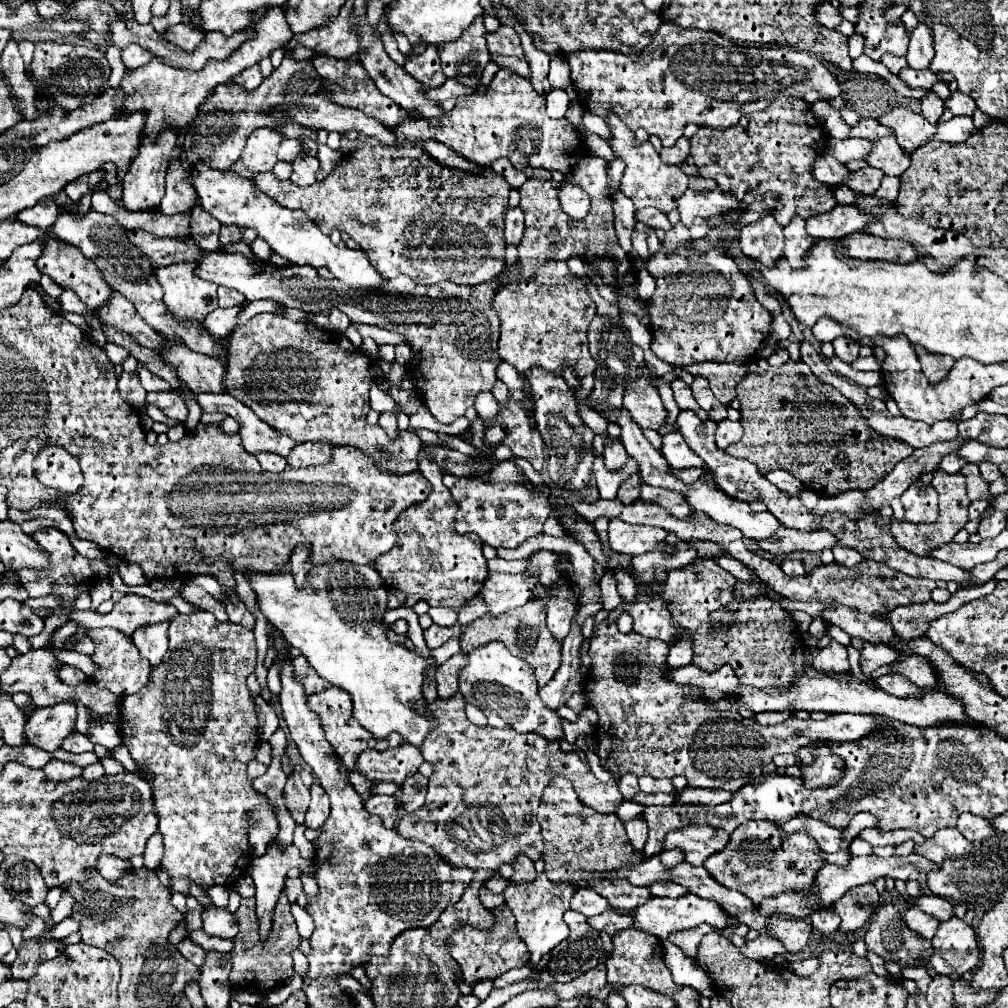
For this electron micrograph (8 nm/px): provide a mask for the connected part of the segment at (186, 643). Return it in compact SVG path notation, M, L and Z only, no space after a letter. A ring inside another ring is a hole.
M211 612L181 614L169 626L169 650L163 656L163 662L151 670L151 678L149 678L147 686L143 690L139 690L139 694L129 694L127 698L123 698L123 704L121 704L119 728L121 728L123 744L129 748L131 758L137 762L137 766L141 770L145 770L145 774L153 776L153 780L151 780L153 806L155 806L155 814L159 818L159 832L163 834L163 846L165 846L165 856L161 860L161 868L167 870L167 874L171 876L171 890L181 892L185 896L189 894L191 882L195 882L203 888L209 888L211 884L221 884L221 886L235 884L239 880L239 876L243 876L251 864L249 838L247 838L247 830L251 828L251 822L255 822L251 818L251 812L257 804L265 804L269 800L265 794L257 792L253 788L253 784L247 780L247 764L255 758L255 746L259 742L255 704L253 704L251 692L245 684L247 676L255 670L255 660L257 660L257 648L255 648L255 636L251 630L247 630L239 624L233 624L233 622L219 622Z

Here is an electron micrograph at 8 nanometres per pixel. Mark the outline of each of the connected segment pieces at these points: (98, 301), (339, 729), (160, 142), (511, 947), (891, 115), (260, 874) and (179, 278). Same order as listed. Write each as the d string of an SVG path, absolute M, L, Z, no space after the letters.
M59 240L43 242L43 258L39 258L39 272L47 274L61 288L73 290L93 310L103 306L111 294L111 288L107 286L107 282L99 274L97 266L89 258L85 258L79 248L75 248L73 244L67 244L67 242L59 242Z
M331 686L331 688L323 690L323 692L311 694L311 696L307 698L307 706L309 706L313 712L317 712L319 720L321 720L321 726L323 726L323 730L325 730L327 742L331 742L331 746L335 748L335 752L339 754L341 762L343 762L347 768L355 766L355 758L357 758L365 748L371 748L371 746L373 746L375 750L387 750L387 748L399 746L399 744L403 742L403 738L401 738L399 734L389 734L389 736L383 738L383 740L375 740L357 720L353 720L353 714L351 714L351 696L349 696L345 690L341 690L341 688Z
M167 126L167 130L163 130L163 134L159 134L159 138L151 140L145 138L139 146L137 156L133 158L125 178L123 178L123 200L121 204L127 210L151 210L155 206L159 206L163 194L165 194L165 170L167 170L167 162L171 158L171 150L175 148L179 138L179 130L171 130L171 126Z
M501 906L495 916L499 916L499 922L493 930L475 930L473 926L461 926L449 938L449 944L453 944L451 956L459 962L467 982L473 982L477 978L495 978L511 968L527 964L527 946L523 946L515 932L513 914L507 910L507 906Z
M903 106L893 108L891 112L883 114L883 118L879 118L879 122L895 130L895 138L897 138L899 146L903 146L903 150L907 150L907 152L913 152L915 148L919 148L923 142L931 140L937 132L937 126L927 122L923 118L923 114L917 114Z
M275 842L269 844L267 852L261 858L253 860L253 866L249 870L257 894L257 914L259 914L259 932L261 938L267 938L271 930L271 916L277 902L277 896L283 888L283 880L291 868L299 868L301 872L309 872L309 876L315 876L315 866L311 860L305 860L299 856L299 850L295 846L289 846L285 852L275 850Z
M195 262L171 264L157 270L157 280L163 288L163 304L179 322L201 322L211 310L217 308L217 286L199 278L195 272Z

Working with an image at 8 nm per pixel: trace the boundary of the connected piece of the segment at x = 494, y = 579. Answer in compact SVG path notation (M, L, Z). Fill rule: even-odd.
M491 572L487 582L483 584L481 596L491 616L499 616L511 608L523 606L531 598L531 590L537 584L537 576L523 572L523 574L503 574Z

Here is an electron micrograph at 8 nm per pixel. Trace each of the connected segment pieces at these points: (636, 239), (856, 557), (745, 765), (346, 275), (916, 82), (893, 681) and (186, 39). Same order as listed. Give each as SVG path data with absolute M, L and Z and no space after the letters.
M633 232L633 250L639 254L639 258L643 260L643 264L647 264L647 260L649 260L649 246L647 246L647 236L645 236L645 232L641 232L641 234L635 234Z
M835 546L833 548L833 554L835 554L835 562L837 564L843 564L843 566L857 566L863 560L857 550L843 548L843 546Z
M603 622L599 626L599 630L595 632L593 640L591 640L591 648L589 648L589 658L591 658L591 672L585 676L585 696L587 700L595 706L597 714L599 714L599 722L597 722L597 728L595 728L595 736L597 736L597 744L599 744L599 758L601 758L601 764L603 768L607 768L615 778L621 778L623 774L631 772L635 776L643 776L643 774L649 774L653 778L673 778L677 774L683 774L689 782L689 786L695 786L695 788L723 788L723 790L739 790L741 786L745 786L747 782L753 782L755 778L761 776L761 766L769 764L773 760L775 754L783 754L783 752L789 752L789 754L797 754L801 746L807 746L809 742L815 742L815 740L831 740L831 742L849 742L849 740L857 740L857 738L865 738L865 734L869 732L877 732L883 724L881 724L878 717L873 715L859 715L859 714L831 714L827 720L799 720L797 716L791 716L789 720L785 720L783 724L777 724L777 726L759 726L755 724L753 720L745 720L737 714L735 708L731 710L717 710L709 704L705 704L705 698L721 698L725 694L721 694L719 690L701 690L701 688L693 688L689 692L691 698L697 698L697 702L689 702L687 700L687 694L675 684L675 682L669 682L663 678L663 670L667 668L665 664L665 658L667 658L667 642L659 642L659 640L651 640L651 638L643 638L635 632L629 632L629 634L621 634L617 630L615 624L609 624L609 622Z
M199 164L197 168L199 174L193 174L191 180L199 194L201 206L221 224L237 226L239 230L253 228L279 256L287 258L291 264L307 264L313 268L323 266L337 280L345 282L351 288L375 290L375 286L381 286L385 282L385 278L375 270L375 266L371 266L371 262L367 262L367 256L361 250L351 250L345 242L333 244L331 238L323 234L319 226L315 226L315 222L309 220L303 210L287 210L279 206L273 198L259 192L253 186L253 182L247 182L247 178L231 174L231 170L219 172L207 168L205 164Z
M903 68L897 76L905 82L905 86L909 86L909 88L923 88L923 90L931 90L937 82L941 82L939 74L935 74L931 70Z
M889 672L889 674L881 676L881 678L877 678L875 684L881 690L885 690L889 694L895 694L899 698L905 698L905 696L921 696L921 694L927 692L927 690L921 690L921 688L913 686L911 682L907 682L907 678L903 678L903 674L895 674L895 672Z
M175 24L167 28L165 38L181 50L195 50L195 46L199 46L199 38L203 38L203 32L193 30L187 24Z

